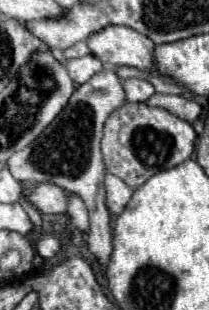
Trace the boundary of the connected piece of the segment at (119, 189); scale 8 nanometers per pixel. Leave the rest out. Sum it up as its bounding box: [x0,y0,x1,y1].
[103,174,133,214]

